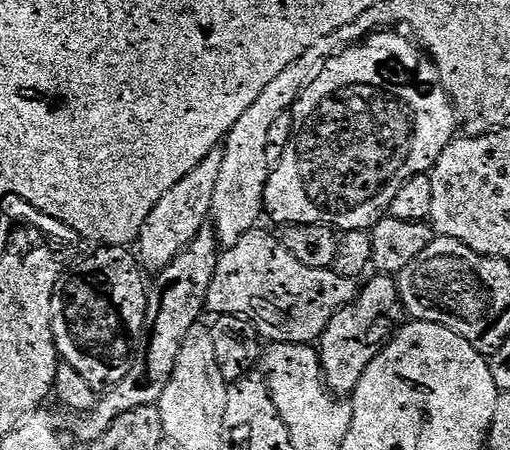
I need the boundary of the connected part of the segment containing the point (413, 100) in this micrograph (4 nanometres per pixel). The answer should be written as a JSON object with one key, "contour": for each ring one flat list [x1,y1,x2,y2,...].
{"contour":[[421,53,406,54,406,58,398,58,398,54,390,54,390,58,378,58,378,62,374,62,374,78,366,78,366,82,350,82,350,86,338,86,338,90,326,90,326,94,322,94,322,98,318,98,318,102,306,102,306,97,300,93,292,107,294,120,290,124,291,132,288,137,293,142,298,142,298,134,302,134,302,142,306,142,306,146,302,146,302,150,298,150,298,146,294,146,294,154,302,154,302,162,275,161,273,163,272,169,267,173,266,187,262,193,262,205,265,213,271,214,276,221,282,222,281,224,325,226,338,232,366,230,370,225,372,227,375,225,376,219,383,213,384,208,389,207,392,196,396,196,396,192,404,182,433,170,440,152,444,152,446,145,453,142,456,137,456,131,454,131,456,107,445,90,441,88,433,90,424,79,418,78,418,69,421,68,422,61,424,62,424,58]]}

